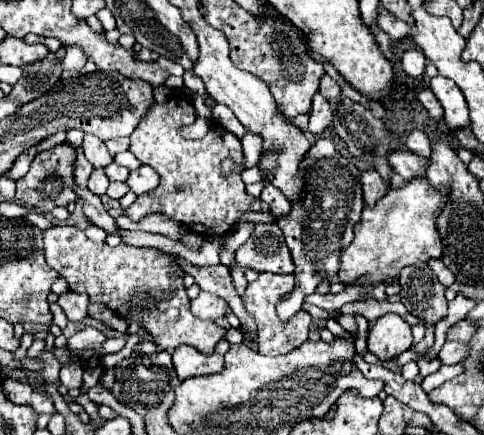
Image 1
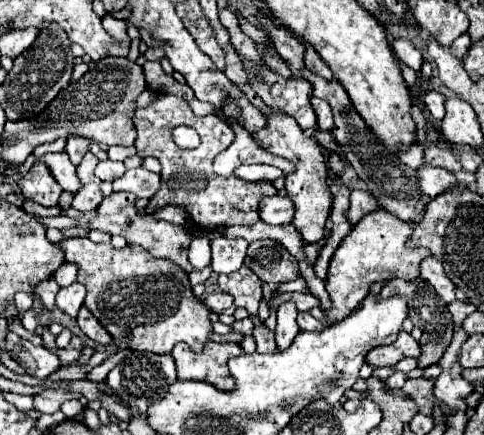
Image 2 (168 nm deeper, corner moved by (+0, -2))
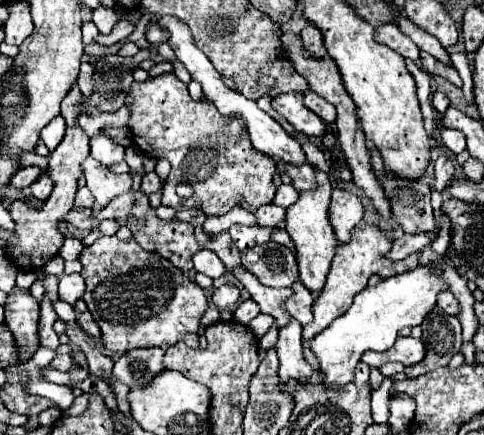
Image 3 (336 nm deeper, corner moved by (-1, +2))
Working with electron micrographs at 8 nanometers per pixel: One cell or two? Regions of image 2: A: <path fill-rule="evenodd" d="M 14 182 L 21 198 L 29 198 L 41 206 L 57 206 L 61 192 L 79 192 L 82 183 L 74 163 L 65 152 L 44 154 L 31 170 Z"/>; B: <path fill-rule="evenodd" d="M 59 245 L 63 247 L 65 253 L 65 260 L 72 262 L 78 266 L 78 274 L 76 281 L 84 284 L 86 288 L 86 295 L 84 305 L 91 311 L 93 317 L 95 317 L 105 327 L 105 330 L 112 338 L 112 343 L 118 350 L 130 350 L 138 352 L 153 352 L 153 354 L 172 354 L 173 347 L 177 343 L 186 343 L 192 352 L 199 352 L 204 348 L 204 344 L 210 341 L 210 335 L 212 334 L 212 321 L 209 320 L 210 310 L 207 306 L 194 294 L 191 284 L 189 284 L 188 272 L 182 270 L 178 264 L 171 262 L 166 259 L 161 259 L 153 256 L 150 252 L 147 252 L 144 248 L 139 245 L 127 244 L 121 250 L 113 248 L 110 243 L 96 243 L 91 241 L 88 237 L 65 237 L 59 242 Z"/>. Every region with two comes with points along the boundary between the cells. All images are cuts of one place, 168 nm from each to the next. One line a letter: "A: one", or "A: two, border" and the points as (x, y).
A: two, border (36, 162), (42, 163), (64, 190)
B: one

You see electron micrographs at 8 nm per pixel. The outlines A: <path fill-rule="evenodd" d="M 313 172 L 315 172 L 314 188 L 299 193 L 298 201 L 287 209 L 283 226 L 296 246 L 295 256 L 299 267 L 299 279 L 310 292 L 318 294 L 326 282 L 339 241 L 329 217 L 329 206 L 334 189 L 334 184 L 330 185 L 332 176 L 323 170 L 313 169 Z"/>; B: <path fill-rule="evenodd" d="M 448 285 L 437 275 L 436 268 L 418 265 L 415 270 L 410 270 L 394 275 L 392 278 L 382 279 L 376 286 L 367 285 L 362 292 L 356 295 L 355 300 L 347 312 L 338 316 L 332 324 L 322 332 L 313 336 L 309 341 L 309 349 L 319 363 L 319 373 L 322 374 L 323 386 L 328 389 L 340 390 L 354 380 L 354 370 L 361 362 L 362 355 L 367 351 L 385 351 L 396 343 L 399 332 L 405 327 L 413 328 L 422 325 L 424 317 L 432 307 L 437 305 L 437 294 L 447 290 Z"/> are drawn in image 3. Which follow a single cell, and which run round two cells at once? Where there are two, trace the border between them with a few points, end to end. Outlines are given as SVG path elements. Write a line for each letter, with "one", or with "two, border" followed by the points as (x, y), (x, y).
A: one
B: one

